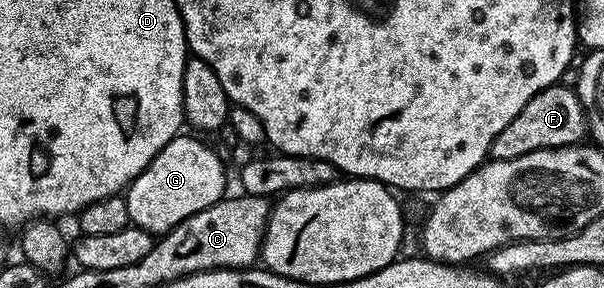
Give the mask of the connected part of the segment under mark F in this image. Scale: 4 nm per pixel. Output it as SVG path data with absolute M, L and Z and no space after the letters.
M562 82L553 84L532 97L524 110L520 110L520 114L516 114L516 118L512 118L512 122L508 122L500 134L496 134L490 147L489 159L520 158L520 154L532 154L532 150L583 143L588 136L586 115L577 91L573 87L565 88L564 85Z

